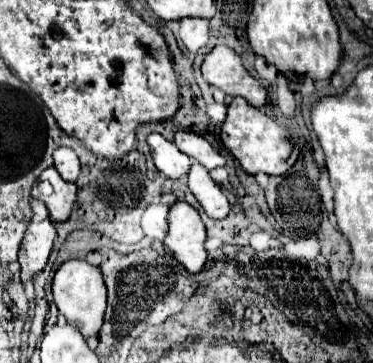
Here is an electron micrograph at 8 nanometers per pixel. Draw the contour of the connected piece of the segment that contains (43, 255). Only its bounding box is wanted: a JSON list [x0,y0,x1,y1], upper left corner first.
[19,199,57,285]

